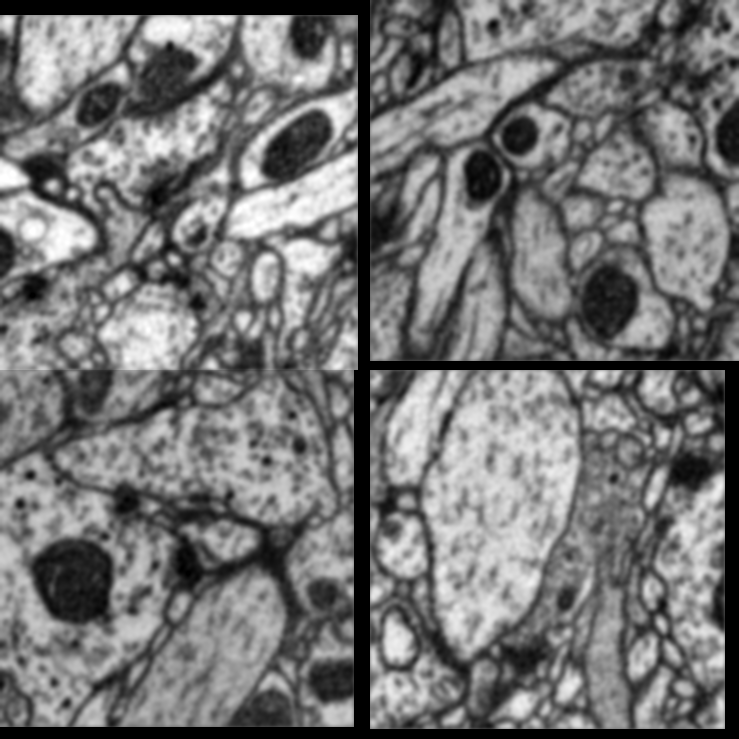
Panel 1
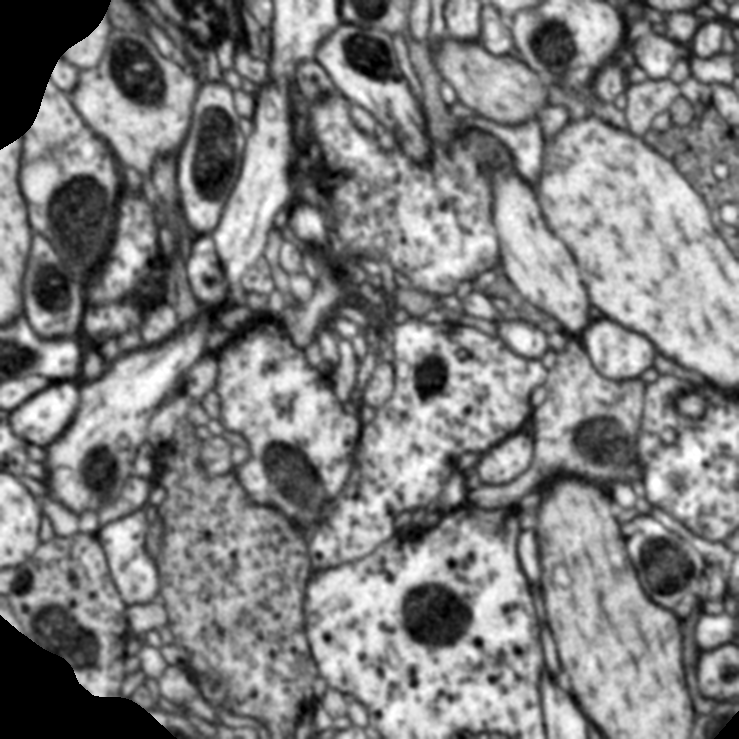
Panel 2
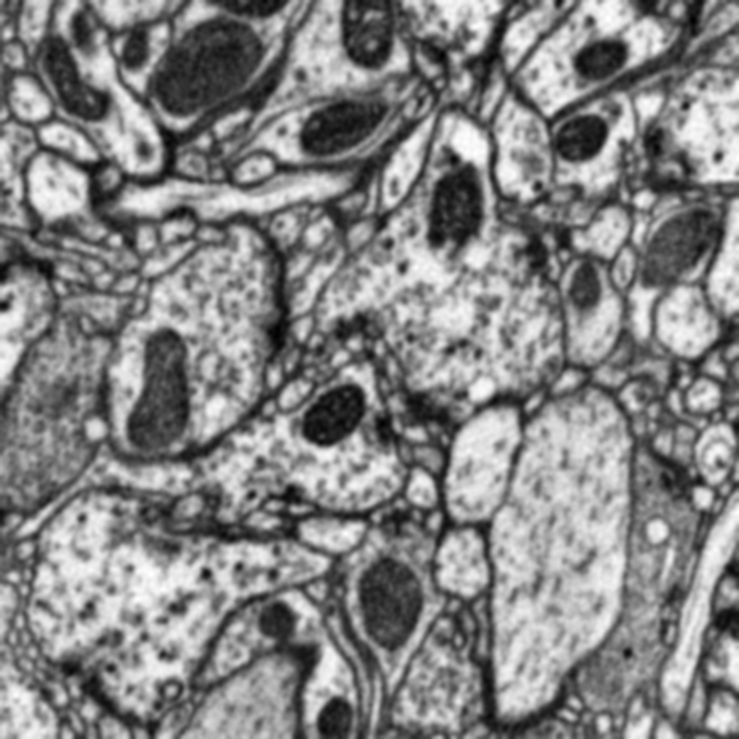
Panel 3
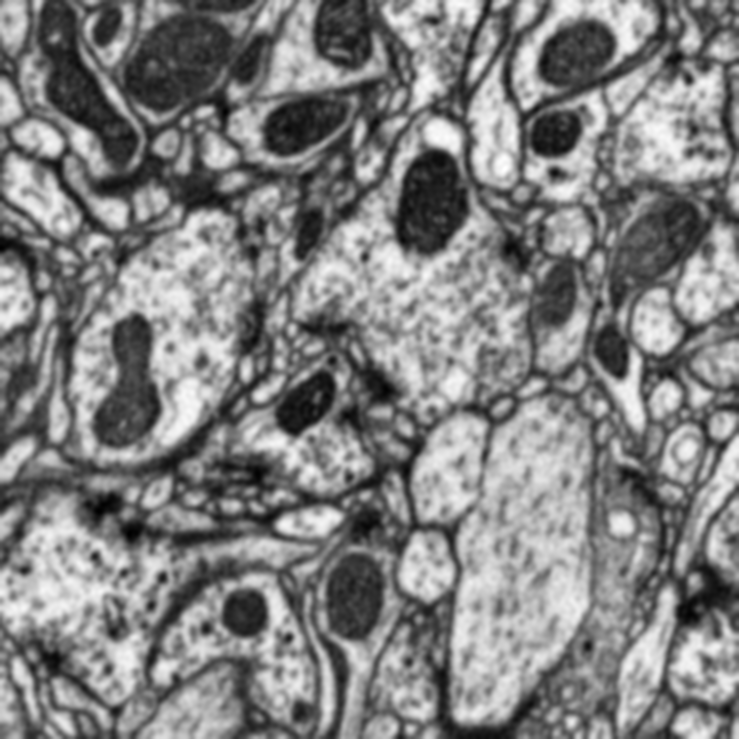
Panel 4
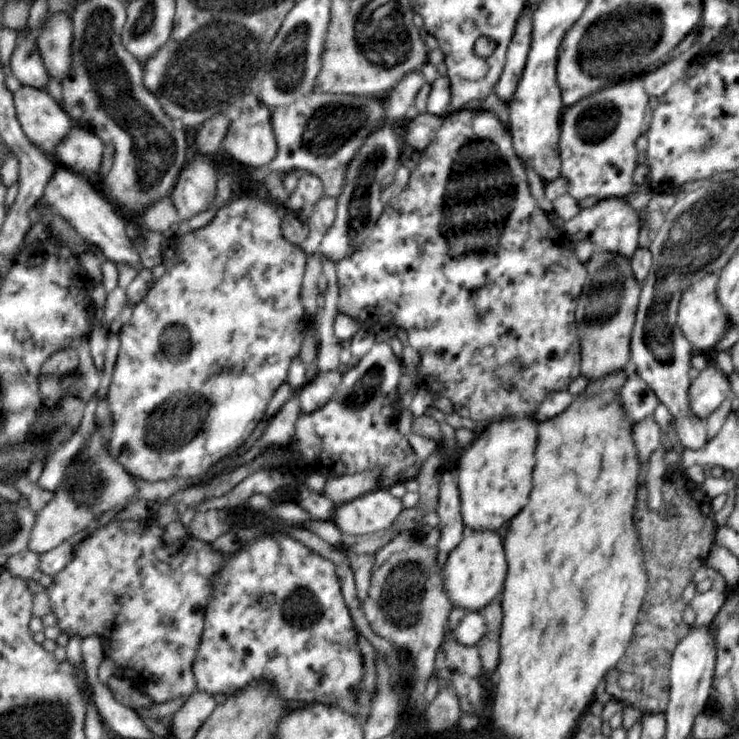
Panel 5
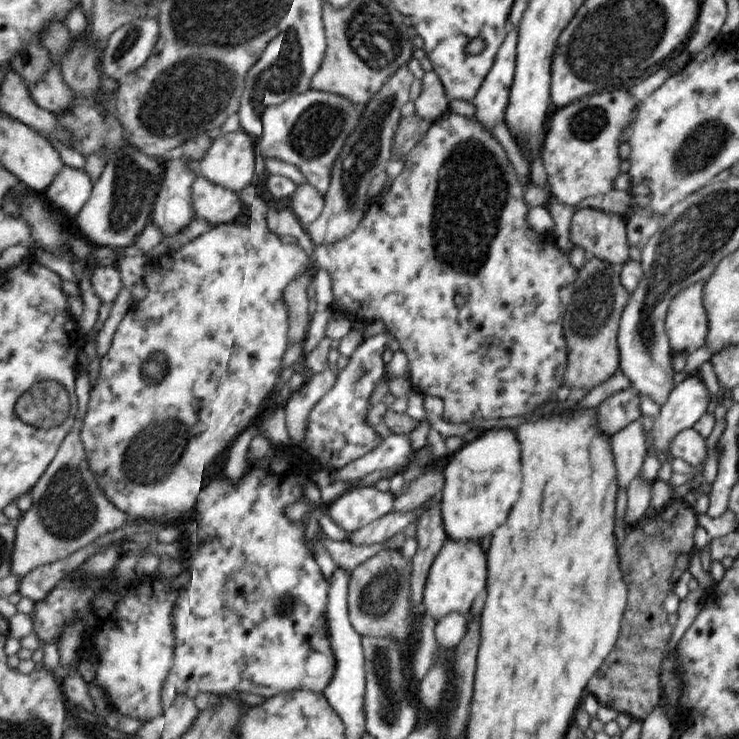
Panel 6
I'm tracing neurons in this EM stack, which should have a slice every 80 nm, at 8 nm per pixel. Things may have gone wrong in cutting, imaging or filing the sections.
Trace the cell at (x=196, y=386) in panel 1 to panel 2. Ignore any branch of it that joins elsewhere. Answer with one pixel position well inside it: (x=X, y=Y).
(x=381, y=384)

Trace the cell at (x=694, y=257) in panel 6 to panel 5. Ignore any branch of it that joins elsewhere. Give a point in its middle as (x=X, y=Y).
(x=702, y=231)

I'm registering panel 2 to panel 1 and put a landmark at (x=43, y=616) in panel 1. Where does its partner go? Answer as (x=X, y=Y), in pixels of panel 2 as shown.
(x=440, y=663)

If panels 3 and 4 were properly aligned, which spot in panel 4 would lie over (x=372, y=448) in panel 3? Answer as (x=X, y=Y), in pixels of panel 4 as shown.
(x=340, y=440)

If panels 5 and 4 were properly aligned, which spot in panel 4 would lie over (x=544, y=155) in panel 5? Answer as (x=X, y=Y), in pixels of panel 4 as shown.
(x=502, y=164)

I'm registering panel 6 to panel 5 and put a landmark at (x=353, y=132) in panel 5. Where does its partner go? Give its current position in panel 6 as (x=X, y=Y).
(x=343, y=129)

